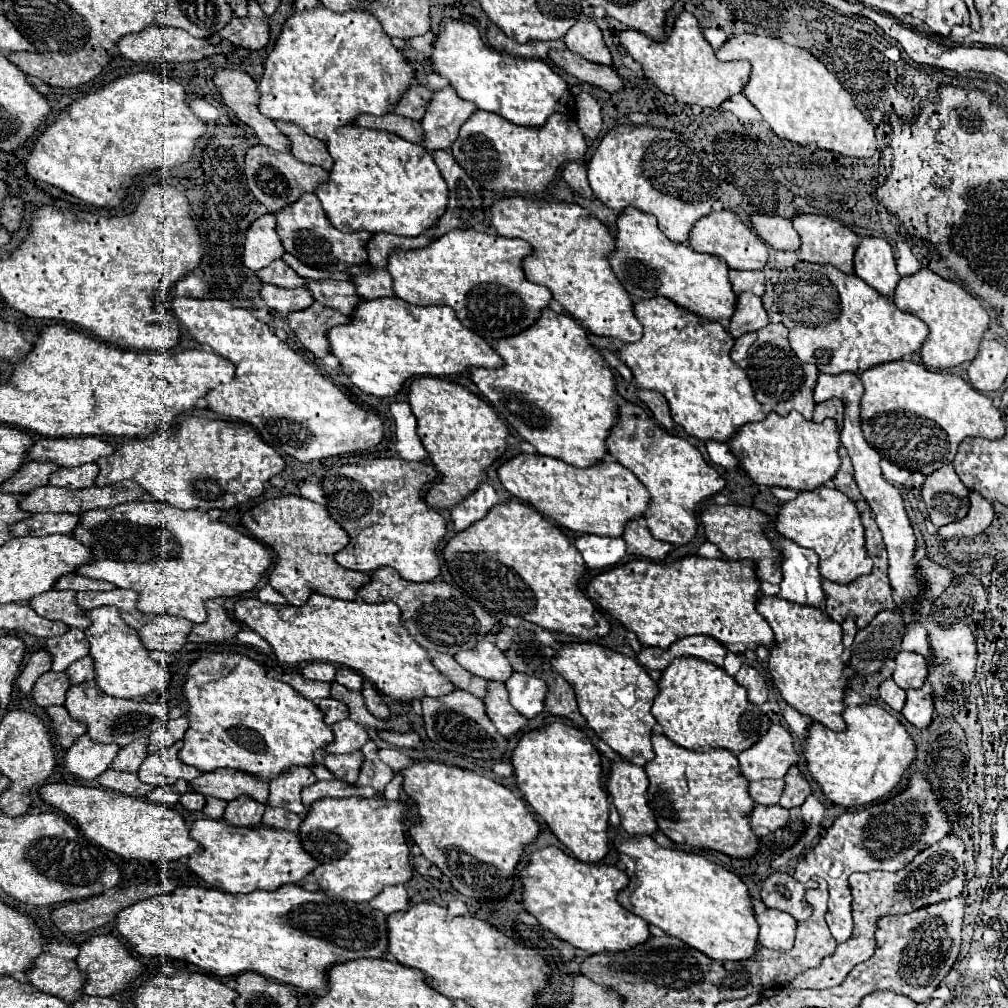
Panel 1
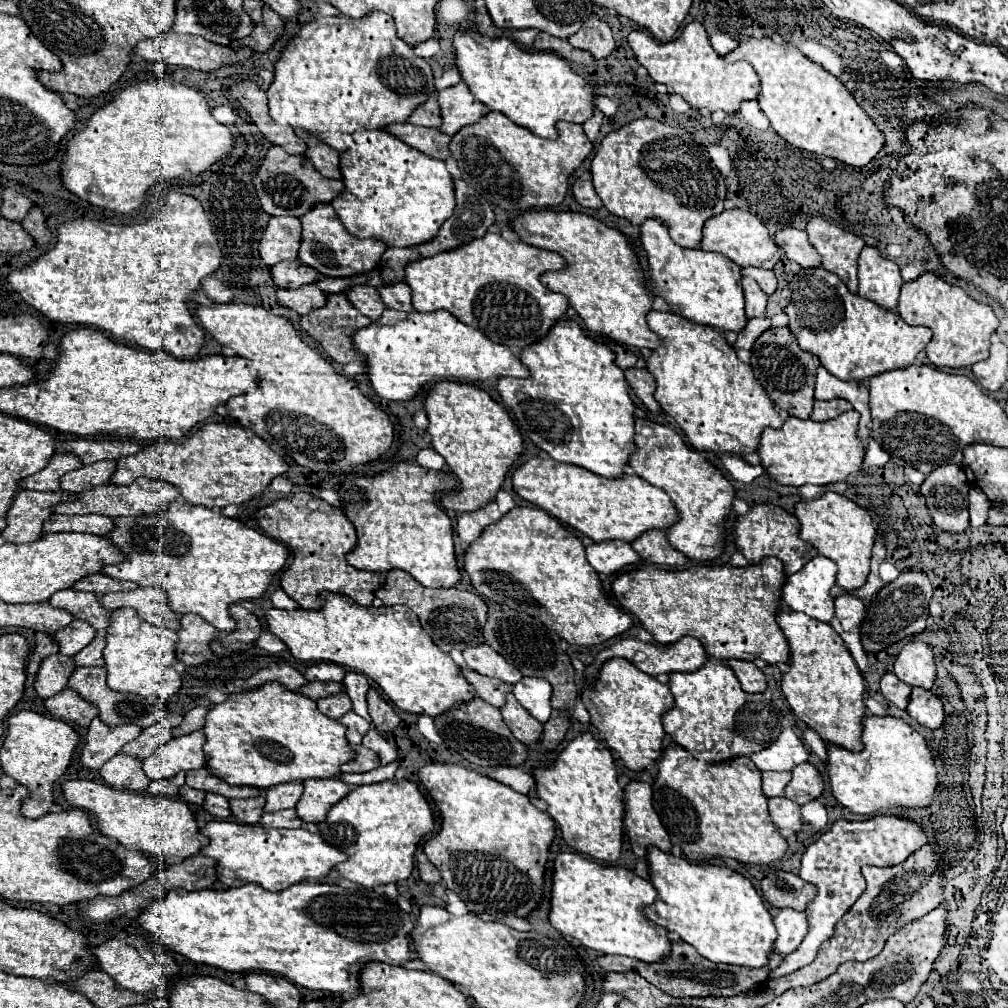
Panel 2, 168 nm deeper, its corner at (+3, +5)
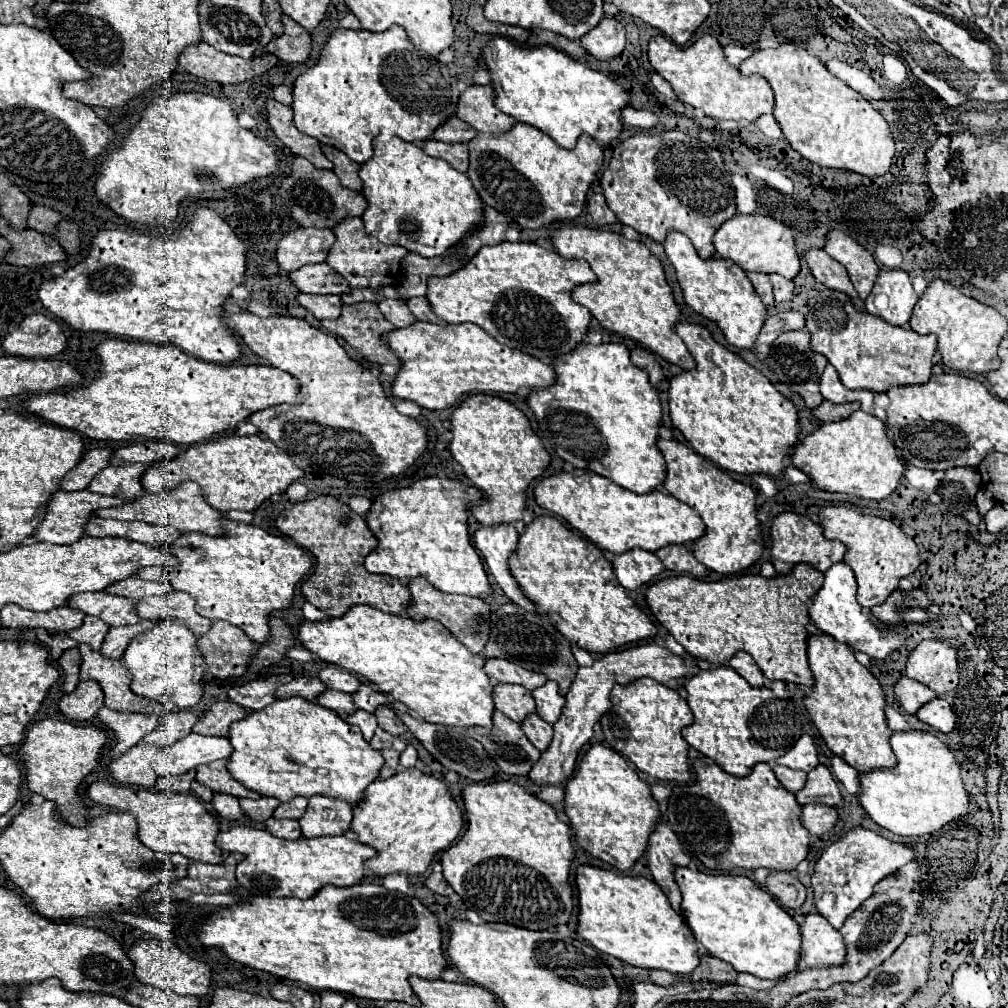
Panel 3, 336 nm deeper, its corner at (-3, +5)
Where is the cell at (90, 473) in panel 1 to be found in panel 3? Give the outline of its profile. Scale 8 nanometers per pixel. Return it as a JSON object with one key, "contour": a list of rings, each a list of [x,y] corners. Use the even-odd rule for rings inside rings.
{"contour":[[[123,464],[123,466],[107,466],[99,474],[93,476],[87,490],[117,498],[137,498],[143,492],[139,484],[139,476],[147,470],[147,464]]]}

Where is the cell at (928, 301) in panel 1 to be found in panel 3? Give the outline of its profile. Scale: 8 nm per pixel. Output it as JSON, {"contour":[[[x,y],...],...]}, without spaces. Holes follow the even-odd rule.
{"contour":[[[933,280],[913,308],[909,326],[919,334],[937,334],[943,364],[957,372],[985,374],[999,366],[997,346],[1007,330],[1007,320],[995,308],[961,294],[943,280]]]}

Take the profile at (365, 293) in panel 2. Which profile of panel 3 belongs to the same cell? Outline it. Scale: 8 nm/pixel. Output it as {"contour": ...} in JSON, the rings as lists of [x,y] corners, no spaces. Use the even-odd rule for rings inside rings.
{"contour":[[[381,300],[377,306],[395,328],[405,328],[415,322],[415,316],[411,316],[405,300]]]}

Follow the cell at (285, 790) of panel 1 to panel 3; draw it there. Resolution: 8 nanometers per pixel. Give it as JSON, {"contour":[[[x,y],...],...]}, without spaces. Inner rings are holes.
{"contour":[[[295,796],[289,802],[281,802],[275,810],[275,818],[295,818],[299,820],[307,808],[307,798],[305,796]]]}

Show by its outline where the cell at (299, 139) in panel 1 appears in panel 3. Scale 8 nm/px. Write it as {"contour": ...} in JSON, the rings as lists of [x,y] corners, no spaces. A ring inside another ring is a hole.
{"contour":[[[321,144],[321,150],[323,150],[323,154],[333,162],[333,172],[335,172],[335,176],[339,178],[339,182],[341,182],[343,186],[347,186],[349,190],[361,190],[361,180],[359,180],[359,176],[357,176],[359,164],[353,162],[351,158],[347,158],[343,152],[339,152],[339,150],[333,148],[333,146]]]}

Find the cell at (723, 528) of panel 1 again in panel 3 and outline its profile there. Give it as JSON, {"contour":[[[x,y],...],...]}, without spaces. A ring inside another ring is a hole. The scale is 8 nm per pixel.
{"contour":[[[783,512],[773,518],[771,524],[771,564],[775,566],[777,574],[787,574],[793,564],[805,562],[819,572],[825,572],[831,564],[841,562],[845,548],[841,542],[831,542],[823,536],[823,528],[811,522],[807,516],[795,512]]]}

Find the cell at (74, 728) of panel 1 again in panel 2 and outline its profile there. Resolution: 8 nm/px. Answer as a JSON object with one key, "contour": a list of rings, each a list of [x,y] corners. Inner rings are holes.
{"contour":[[[65,688],[63,692],[55,694],[53,698],[45,700],[45,708],[55,716],[69,724],[87,728],[89,722],[99,714],[95,704],[85,702],[83,696],[79,696],[73,688]]]}

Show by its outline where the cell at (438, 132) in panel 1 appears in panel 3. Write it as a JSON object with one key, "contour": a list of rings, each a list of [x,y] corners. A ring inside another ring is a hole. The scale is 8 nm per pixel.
{"contour":[[[467,86],[467,90],[459,96],[457,112],[461,120],[473,126],[477,132],[507,132],[515,124],[515,120],[503,112],[499,112],[493,104],[491,86]]]}

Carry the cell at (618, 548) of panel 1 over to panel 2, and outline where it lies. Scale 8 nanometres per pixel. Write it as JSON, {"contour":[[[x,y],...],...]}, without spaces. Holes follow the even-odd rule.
{"contour":[[[609,540],[587,546],[587,560],[599,574],[621,574],[641,558],[631,544],[621,540]]]}

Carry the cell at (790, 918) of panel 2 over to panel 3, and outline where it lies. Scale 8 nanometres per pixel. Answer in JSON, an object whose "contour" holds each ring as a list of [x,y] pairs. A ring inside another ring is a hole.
{"contour":[[[807,914],[801,932],[801,950],[799,958],[805,966],[833,966],[841,964],[845,958],[845,944],[837,930],[827,924],[819,914]]]}

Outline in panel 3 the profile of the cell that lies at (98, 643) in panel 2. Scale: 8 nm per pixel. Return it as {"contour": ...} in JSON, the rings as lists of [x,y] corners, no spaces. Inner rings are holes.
{"contour":[[[143,620],[135,626],[119,626],[119,628],[109,628],[103,646],[101,646],[101,654],[111,658],[111,660],[119,660],[127,648],[127,644],[135,638],[135,634],[147,630],[151,626],[151,620]]]}

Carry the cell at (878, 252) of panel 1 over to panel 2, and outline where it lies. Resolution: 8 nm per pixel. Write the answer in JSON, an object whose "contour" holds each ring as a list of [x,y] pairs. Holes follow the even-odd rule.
{"contour":[[[865,246],[859,256],[859,294],[883,308],[895,310],[901,286],[899,266],[881,256],[877,248]]]}

